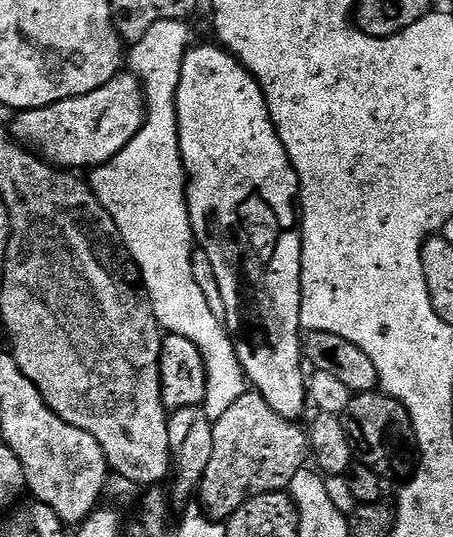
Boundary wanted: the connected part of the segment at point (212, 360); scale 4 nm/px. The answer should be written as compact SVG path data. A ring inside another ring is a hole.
M180 17L159 20L159 24L151 24L143 40L132 43L130 50L133 51L130 54L128 51L127 66L132 73L143 79L145 108L148 111L145 123L135 136L135 140L131 140L131 144L127 144L127 148L123 148L119 156L115 156L107 164L93 167L87 181L99 204L103 204L103 208L107 208L107 212L115 220L123 244L128 248L133 263L141 272L145 293L153 302L153 311L162 331L184 336L187 340L191 340L191 344L195 344L195 348L199 348L207 368L207 392L203 408L207 416L215 420L223 416L223 412L227 412L227 408L231 408L231 404L235 404L239 396L246 394L247 379L245 370L239 364L239 356L235 352L233 339L230 338L224 321L217 318L215 312L211 312L211 307L203 296L203 288L195 284L193 275L195 239L189 219L189 201L185 199L187 179L185 165L179 152L179 128L177 127L177 89L185 51L190 49L191 41L189 42L189 26L181 21Z

